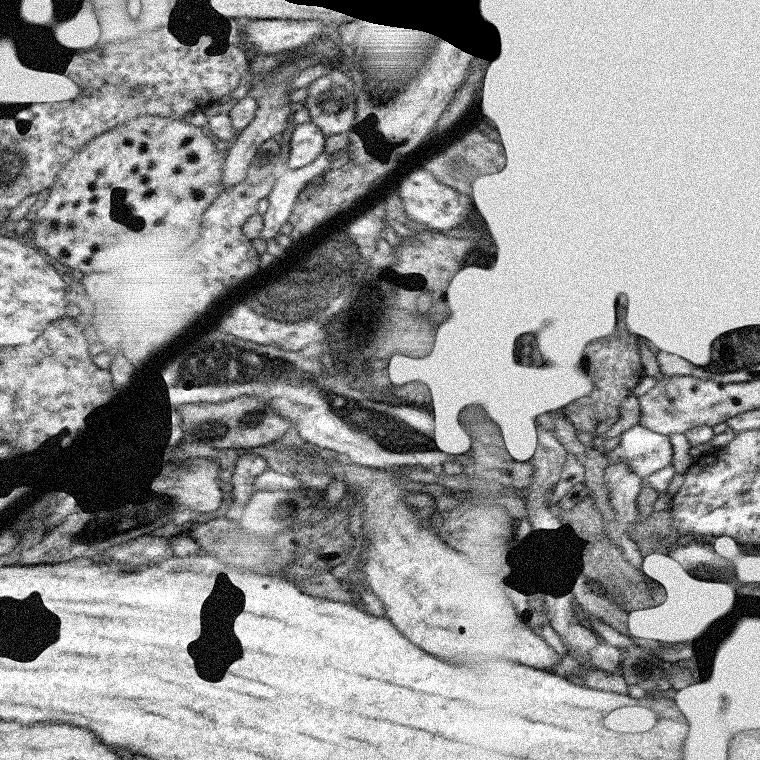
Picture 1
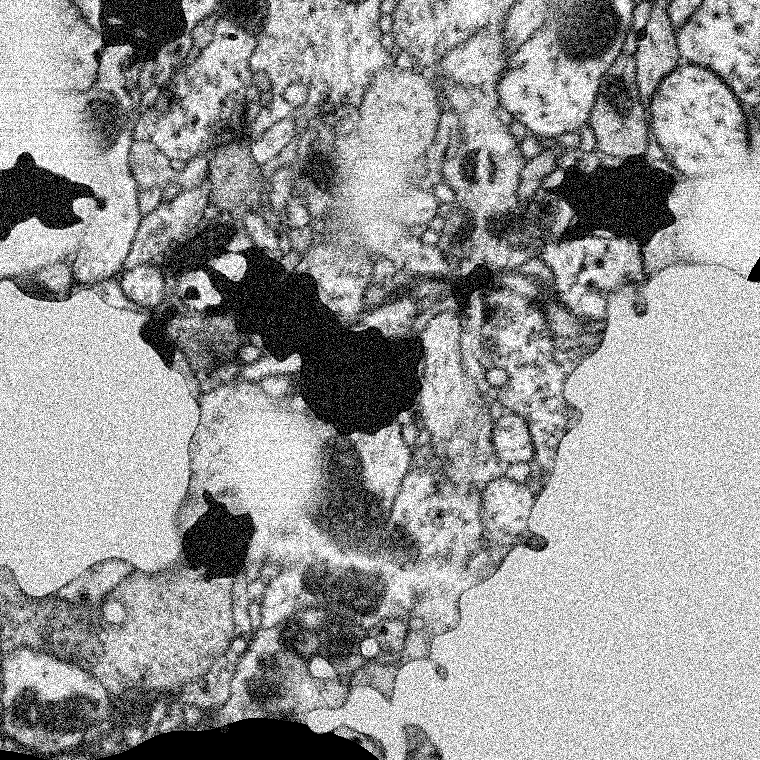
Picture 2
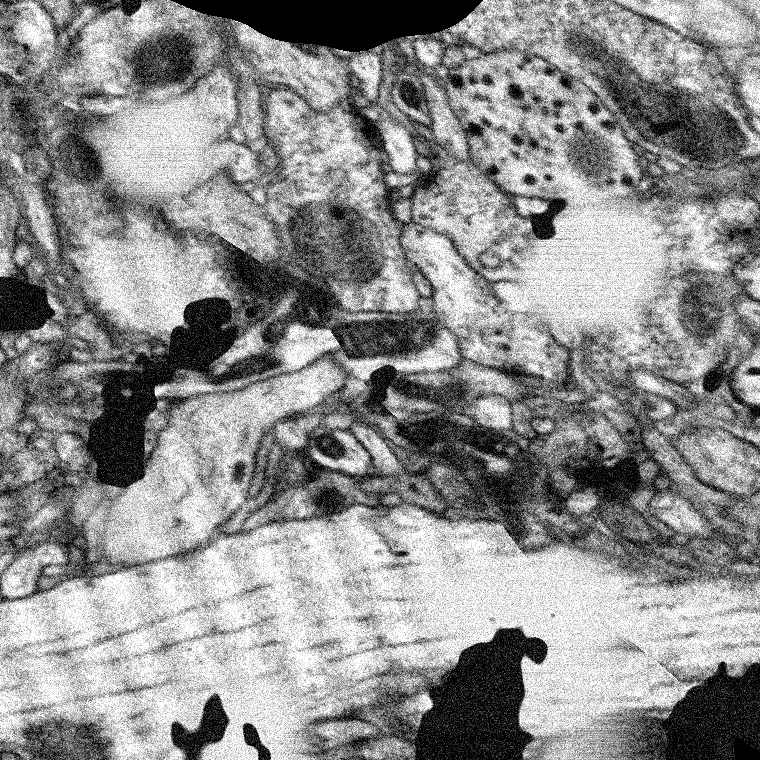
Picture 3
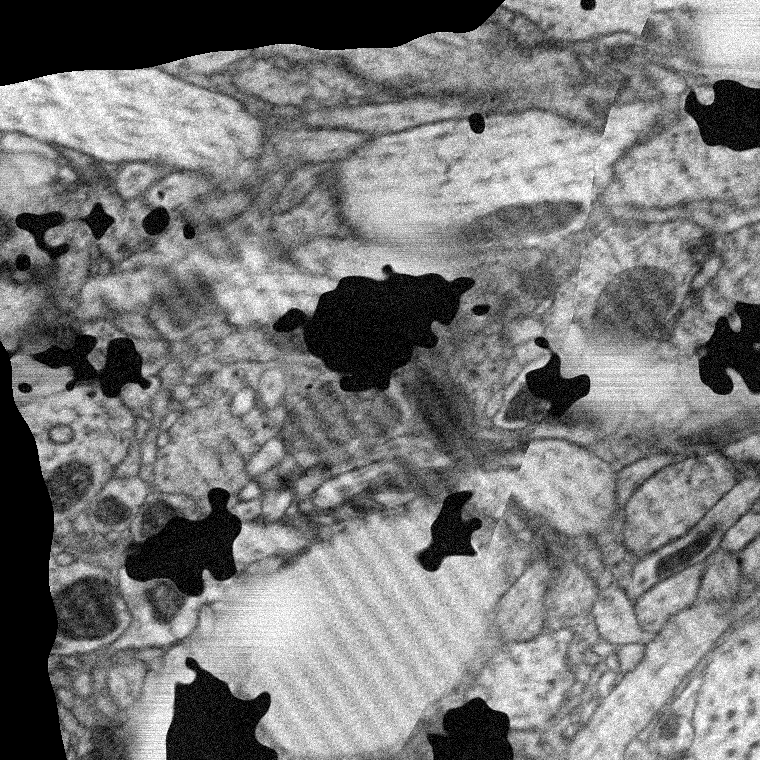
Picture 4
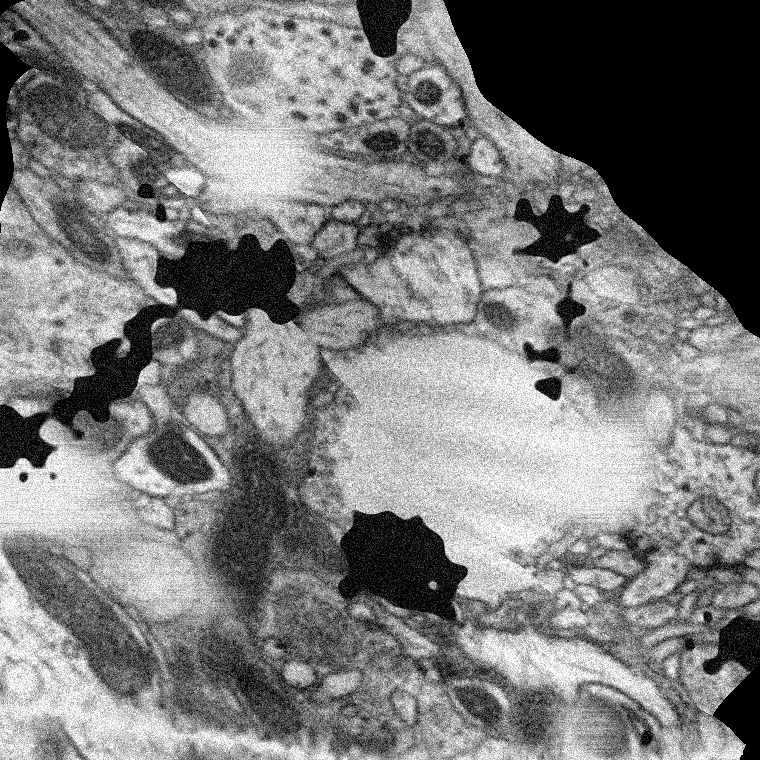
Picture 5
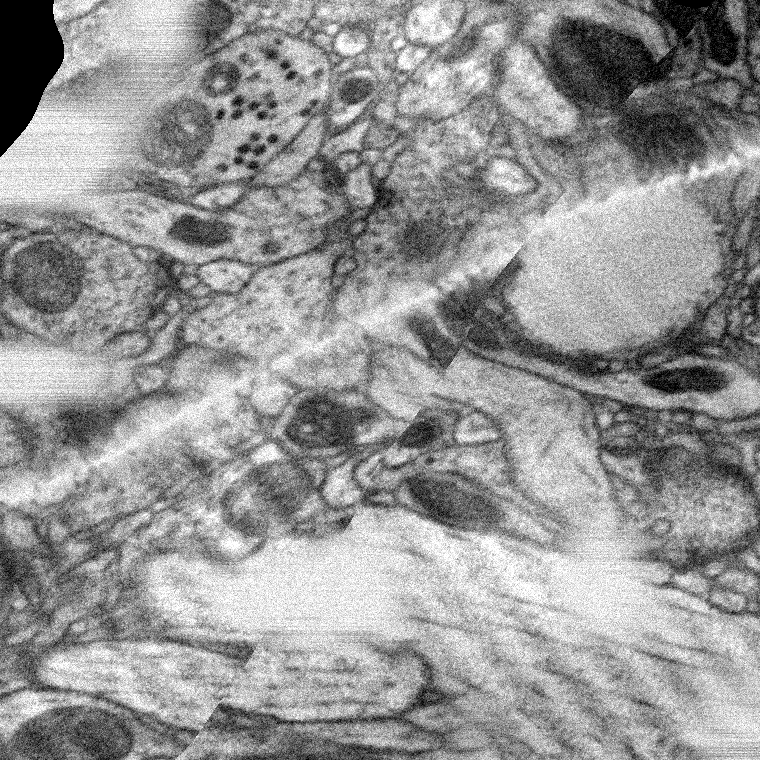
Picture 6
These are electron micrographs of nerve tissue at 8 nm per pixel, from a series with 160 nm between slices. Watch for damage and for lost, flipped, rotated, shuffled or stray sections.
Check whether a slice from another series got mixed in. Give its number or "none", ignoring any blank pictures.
2

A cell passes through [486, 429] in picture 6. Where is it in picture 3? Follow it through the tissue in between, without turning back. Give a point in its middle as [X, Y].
[291, 435]

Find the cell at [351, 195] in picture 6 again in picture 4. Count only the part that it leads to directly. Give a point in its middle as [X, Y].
[693, 546]

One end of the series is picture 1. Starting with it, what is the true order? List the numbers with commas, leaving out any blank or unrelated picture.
1, 3, 6, 4, 5

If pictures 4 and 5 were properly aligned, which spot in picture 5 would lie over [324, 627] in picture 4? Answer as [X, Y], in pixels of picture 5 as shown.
[463, 493]

